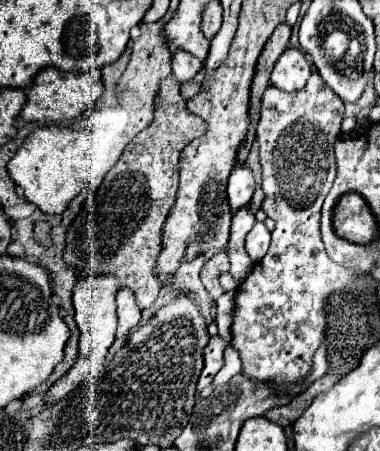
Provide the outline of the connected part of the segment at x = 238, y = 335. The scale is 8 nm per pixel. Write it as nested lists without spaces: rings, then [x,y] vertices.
[[[314,72],[308,84],[296,92],[282,92],[270,86],[264,92],[260,122],[256,128],[256,140],[260,144],[260,164],[262,164],[262,190],[266,194],[262,210],[276,222],[272,232],[272,244],[260,264],[248,274],[248,278],[238,286],[234,306],[232,306],[232,346],[240,352],[244,362],[244,376],[268,384],[280,396],[294,396],[294,390],[304,388],[306,376],[312,372],[314,354],[324,340],[326,312],[324,306],[328,296],[344,290],[360,274],[348,266],[336,264],[328,258],[324,242],[320,238],[320,210],[336,178],[336,158],[334,142],[340,136],[340,124],[344,120],[344,102],[324,84],[318,72]]]

